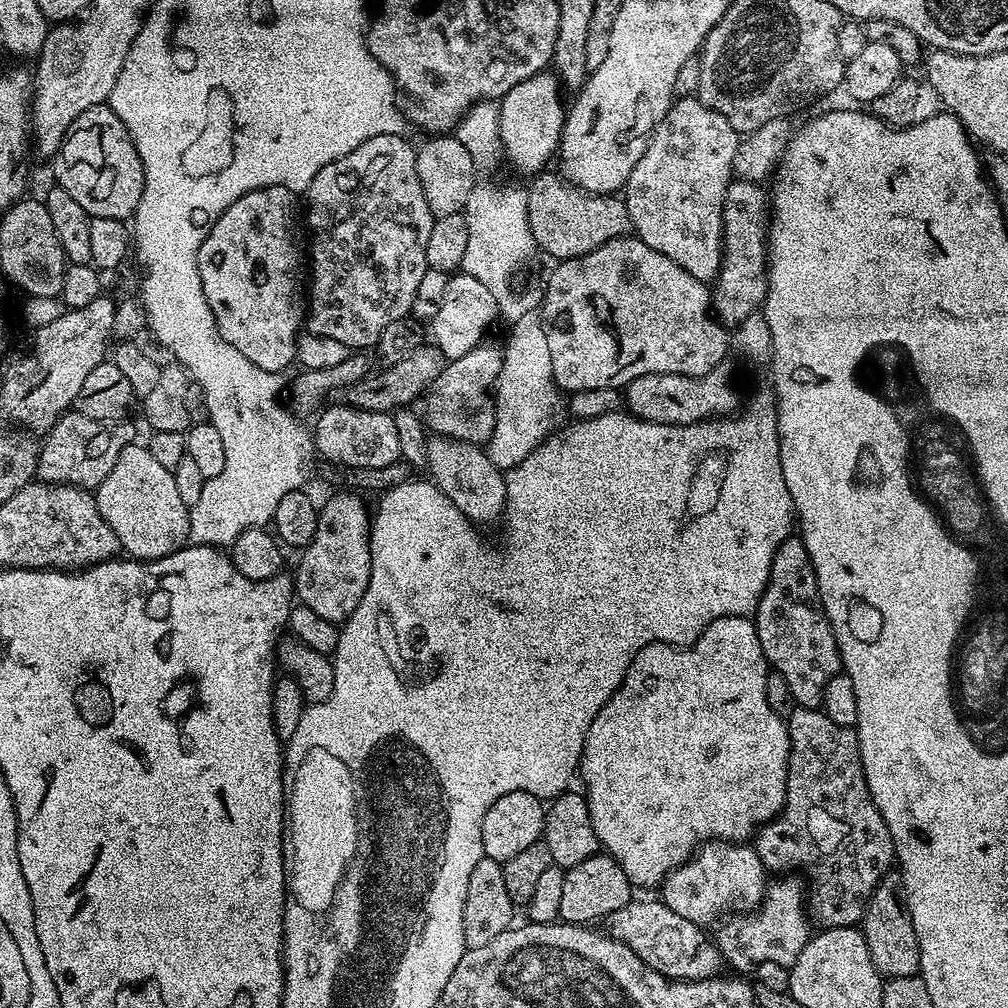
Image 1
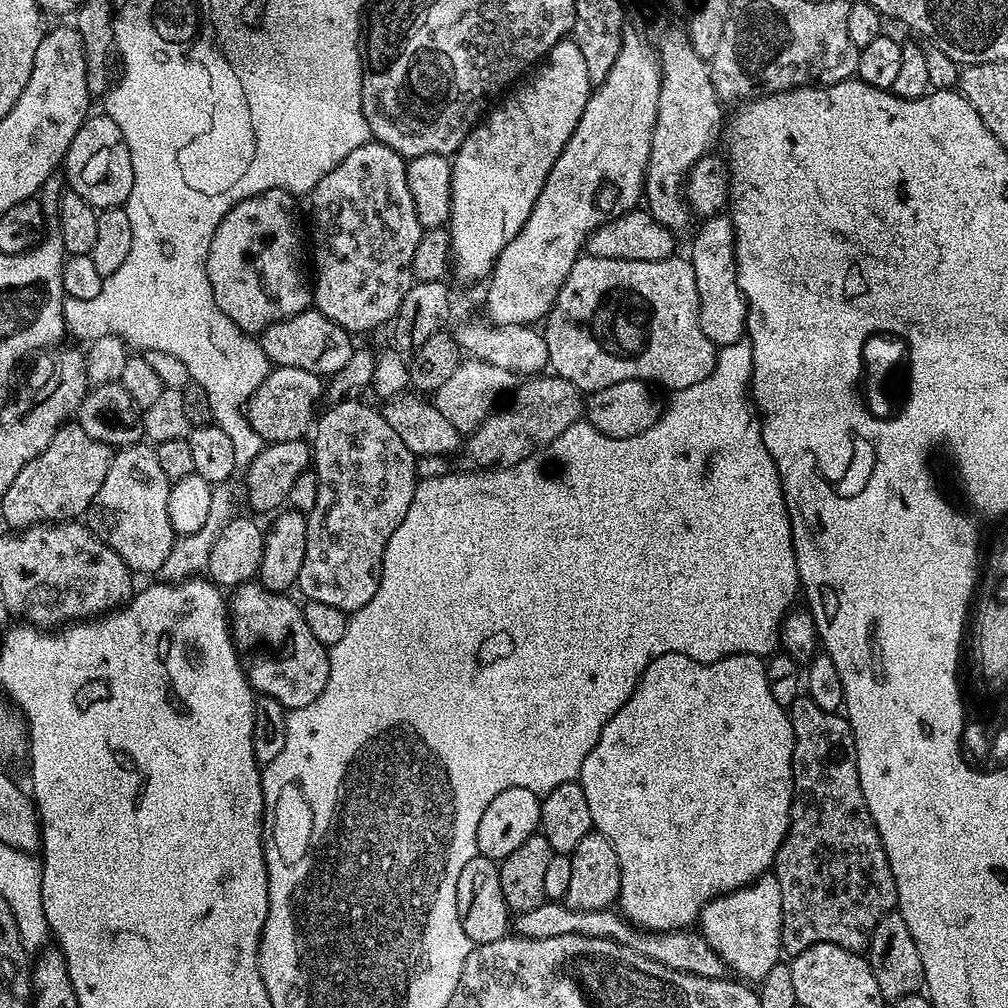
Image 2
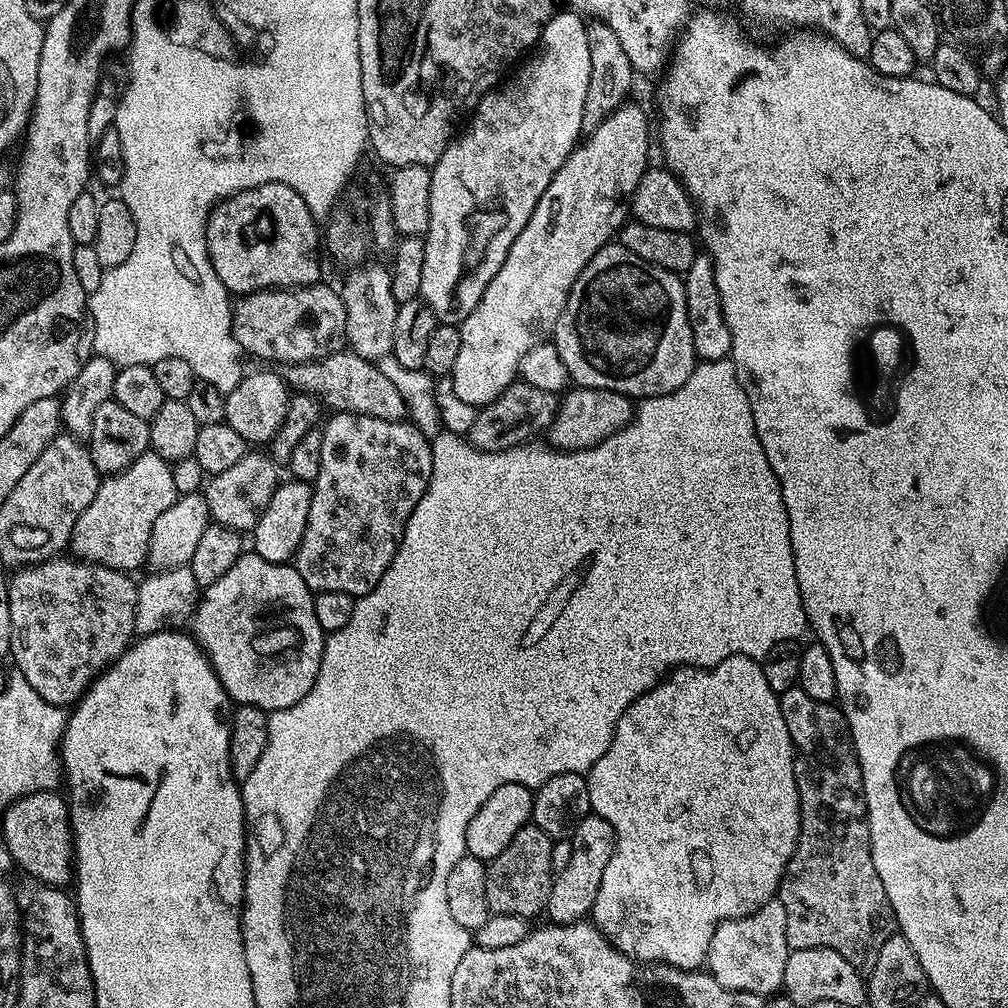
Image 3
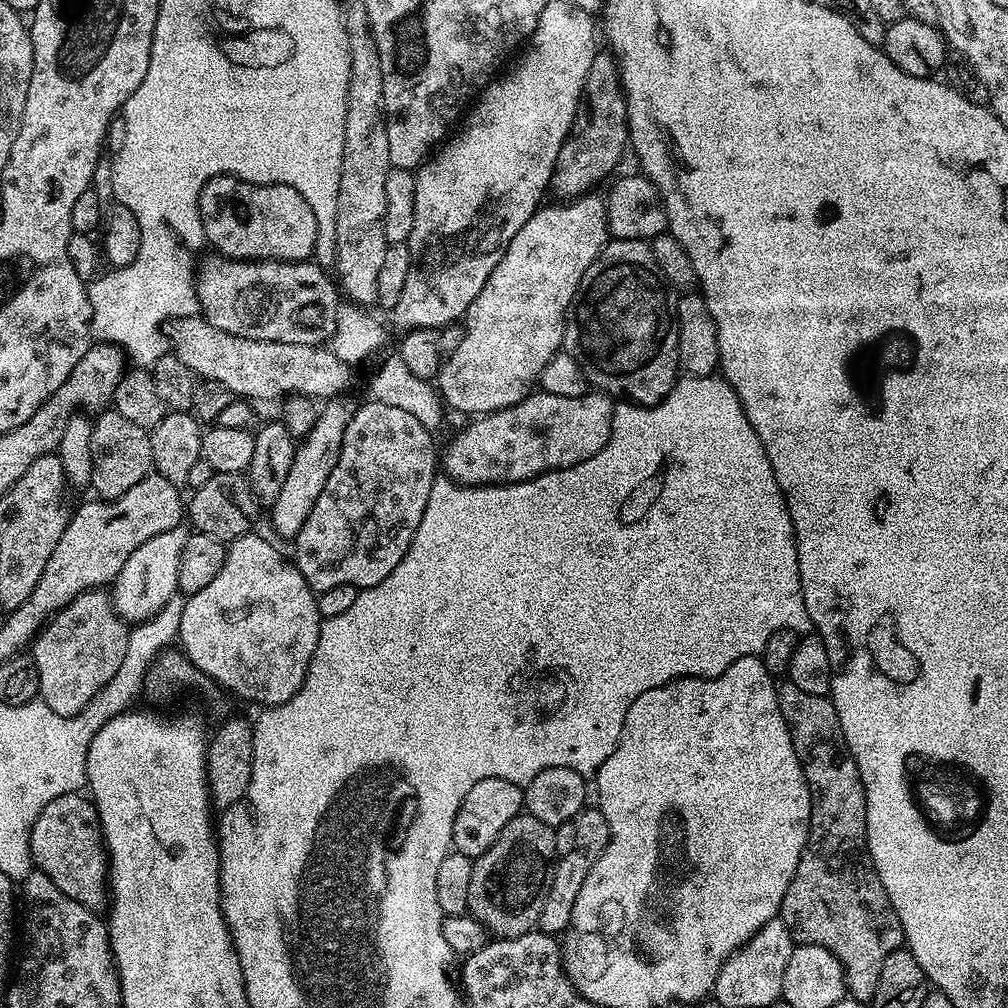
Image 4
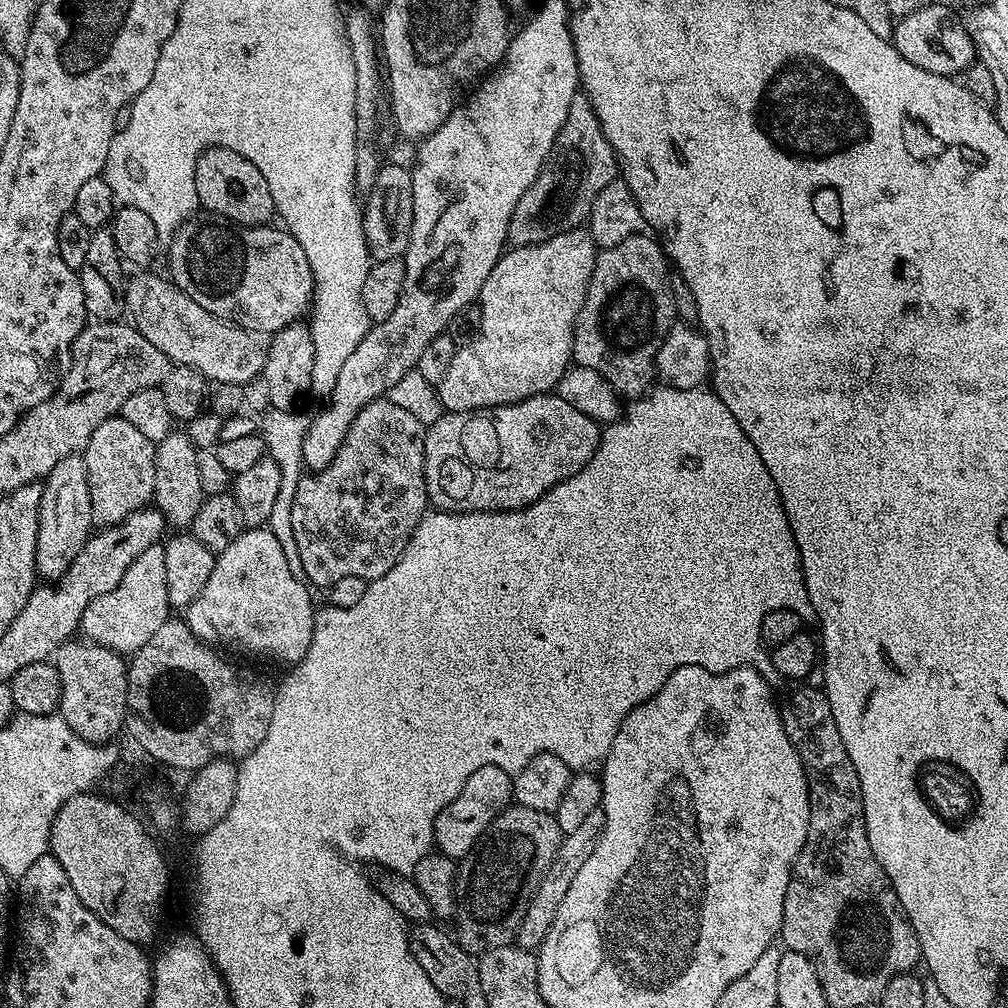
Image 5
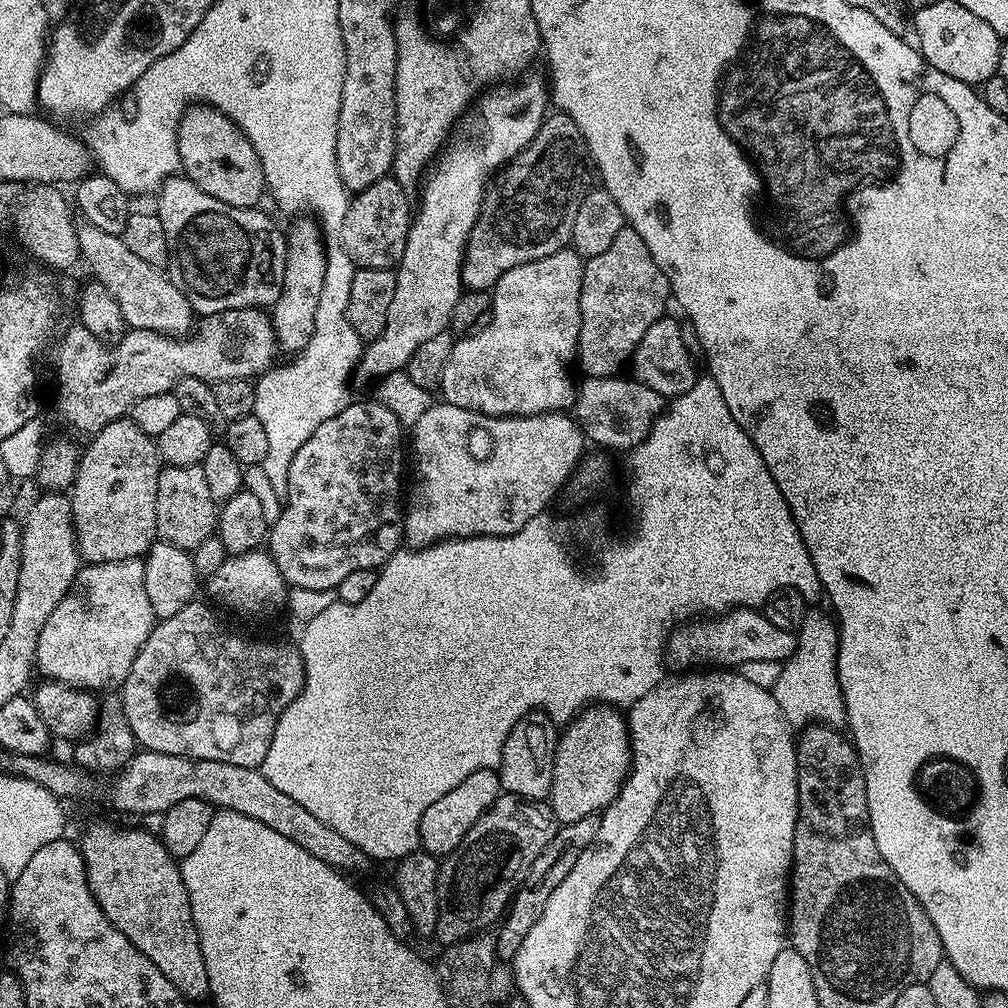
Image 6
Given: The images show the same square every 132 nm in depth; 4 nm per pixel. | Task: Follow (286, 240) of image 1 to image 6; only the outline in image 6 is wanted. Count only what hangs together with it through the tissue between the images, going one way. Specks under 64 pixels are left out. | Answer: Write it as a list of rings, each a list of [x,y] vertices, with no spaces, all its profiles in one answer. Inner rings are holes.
[[[192,106],[185,111],[178,126],[178,154],[183,175],[206,194],[226,202],[226,206],[255,208],[266,192],[262,162],[254,150],[252,141],[240,131],[240,127],[217,108]]]

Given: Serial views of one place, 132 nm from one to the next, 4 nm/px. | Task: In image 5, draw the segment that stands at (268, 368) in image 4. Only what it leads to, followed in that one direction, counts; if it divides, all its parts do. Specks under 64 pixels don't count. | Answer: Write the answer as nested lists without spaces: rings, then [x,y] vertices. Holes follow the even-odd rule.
[[[152,270],[137,271],[140,273],[130,277],[129,280],[127,277],[122,288],[122,299],[127,315],[132,315],[131,323],[146,338],[146,342],[158,346],[158,350],[162,354],[166,354],[173,365],[190,366],[202,373],[205,380],[209,382],[217,380],[216,384],[220,386],[248,386],[255,376],[257,379],[263,373],[265,349],[256,341],[259,339],[253,333],[236,324],[231,324],[229,320],[223,320],[210,314],[210,310],[198,306],[198,302],[194,302],[194,298],[186,295],[177,284],[172,283],[171,279],[165,278],[163,275],[161,275],[162,277],[155,276],[154,273],[148,271]]]

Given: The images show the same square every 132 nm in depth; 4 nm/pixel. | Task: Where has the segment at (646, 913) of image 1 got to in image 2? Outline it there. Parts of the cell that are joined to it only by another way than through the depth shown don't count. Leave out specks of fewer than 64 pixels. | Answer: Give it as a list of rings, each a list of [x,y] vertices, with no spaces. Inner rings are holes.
[[[544,901],[532,910],[519,913],[512,922],[513,931],[528,938],[556,938],[564,935],[607,938],[627,946],[664,966],[683,974],[721,979],[726,972],[724,963],[701,933],[689,929],[668,932],[646,932],[629,924],[615,909],[602,911],[574,911],[559,901]]]

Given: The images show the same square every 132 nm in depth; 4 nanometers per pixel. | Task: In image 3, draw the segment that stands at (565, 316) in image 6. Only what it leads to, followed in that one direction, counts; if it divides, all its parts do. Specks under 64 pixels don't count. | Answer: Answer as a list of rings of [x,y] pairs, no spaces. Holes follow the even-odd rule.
[[[626,102],[610,113],[597,128],[591,129],[562,162],[558,174],[546,186],[546,194],[538,198],[530,222],[522,226],[522,234],[514,238],[514,246],[506,254],[506,262],[490,278],[490,286],[482,294],[478,306],[459,325],[461,345],[450,375],[450,391],[464,404],[479,410],[497,400],[517,379],[522,358],[534,346],[545,343],[555,333],[560,311],[586,262],[605,248],[624,227],[630,216],[630,201],[642,174],[650,167],[648,160],[648,116],[633,102]]]

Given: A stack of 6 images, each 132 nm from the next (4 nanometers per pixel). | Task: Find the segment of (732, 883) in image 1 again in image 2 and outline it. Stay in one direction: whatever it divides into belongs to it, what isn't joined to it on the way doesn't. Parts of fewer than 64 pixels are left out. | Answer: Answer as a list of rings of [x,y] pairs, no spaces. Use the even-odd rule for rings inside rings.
[[[775,874],[759,876],[753,884],[745,888],[739,888],[733,892],[727,892],[724,896],[716,896],[700,912],[698,921],[699,931],[706,942],[717,952],[718,958],[724,963],[729,973],[735,974],[741,981],[758,982],[766,978],[775,964],[781,963],[782,949],[782,886],[778,886],[778,878]]]

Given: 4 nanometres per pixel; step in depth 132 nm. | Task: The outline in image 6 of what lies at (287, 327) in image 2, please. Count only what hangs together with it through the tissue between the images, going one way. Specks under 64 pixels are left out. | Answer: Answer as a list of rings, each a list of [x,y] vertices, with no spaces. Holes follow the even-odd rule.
[[[183,174],[168,177],[155,193],[154,199],[154,214],[162,222],[162,230],[166,230],[170,261],[166,275],[174,282],[174,286],[178,286],[178,290],[182,290],[190,306],[201,317],[243,308],[271,309],[282,286],[287,245],[285,233],[276,229],[275,222],[266,213],[260,212],[259,207],[226,206],[226,202],[218,202],[218,198],[206,194],[206,190],[199,188]]]

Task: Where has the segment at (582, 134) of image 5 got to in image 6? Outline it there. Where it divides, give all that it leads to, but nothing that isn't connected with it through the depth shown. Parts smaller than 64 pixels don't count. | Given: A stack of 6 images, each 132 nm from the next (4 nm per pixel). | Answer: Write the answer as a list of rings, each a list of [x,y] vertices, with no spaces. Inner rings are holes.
[[[556,110],[545,116],[544,124],[538,130],[538,134],[534,134],[534,138],[529,144],[523,148],[512,160],[512,163],[505,164],[499,172],[496,173],[494,179],[489,183],[485,193],[484,201],[480,207],[478,218],[474,222],[472,232],[468,236],[468,244],[464,248],[464,261],[460,267],[460,278],[465,289],[491,290],[495,288],[498,278],[502,278],[502,274],[506,274],[506,270],[514,270],[514,266],[522,266],[526,262],[534,262],[538,258],[546,258],[550,254],[554,254],[558,250],[562,250],[572,239],[572,231],[574,230],[574,218],[578,218],[578,206],[582,206],[582,202],[586,198],[586,194],[592,191],[594,187],[594,165],[592,158],[588,154],[588,147],[582,138],[582,130],[578,130],[578,126],[574,126],[574,118],[570,118],[565,112]]]

